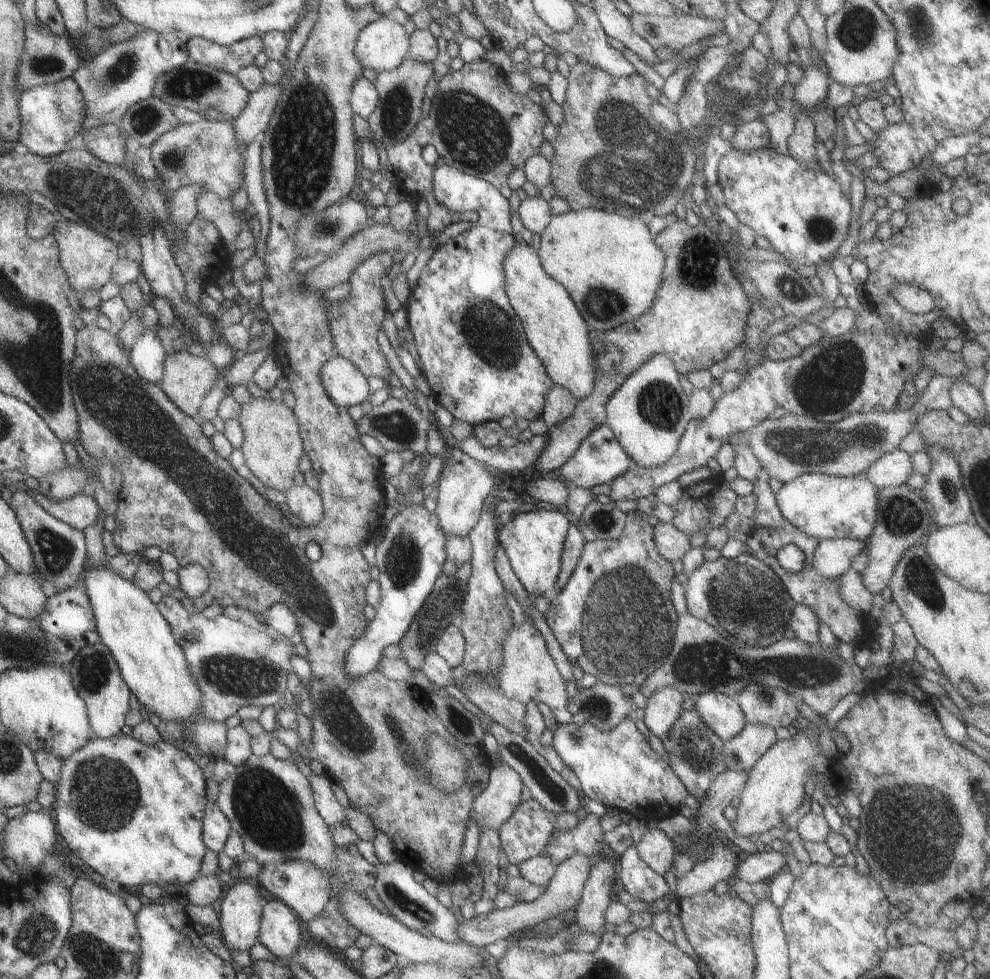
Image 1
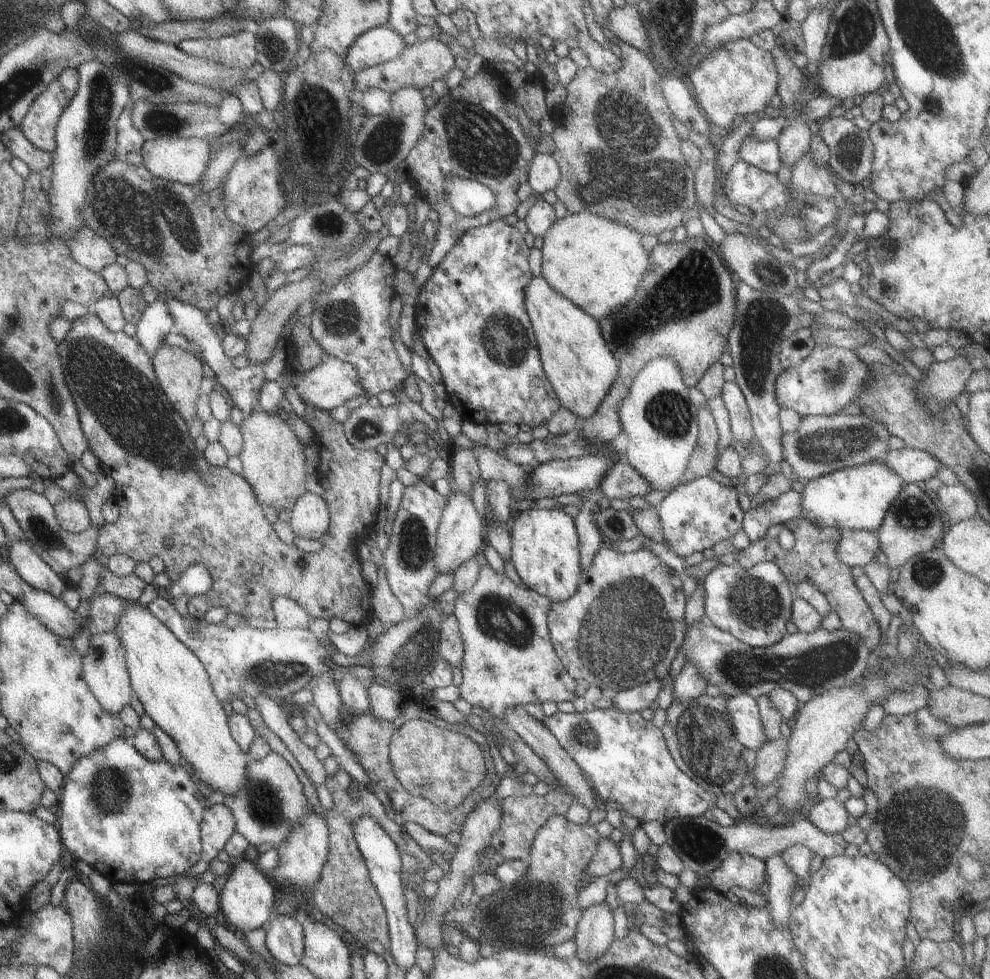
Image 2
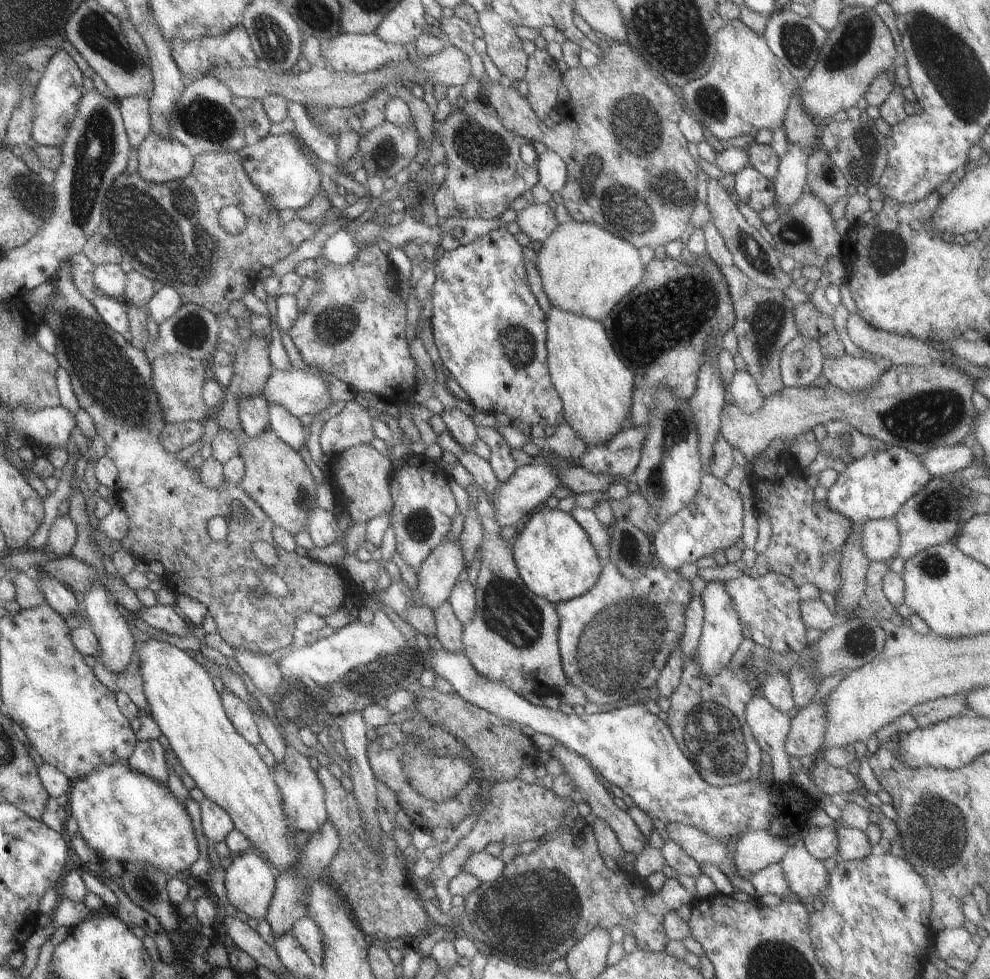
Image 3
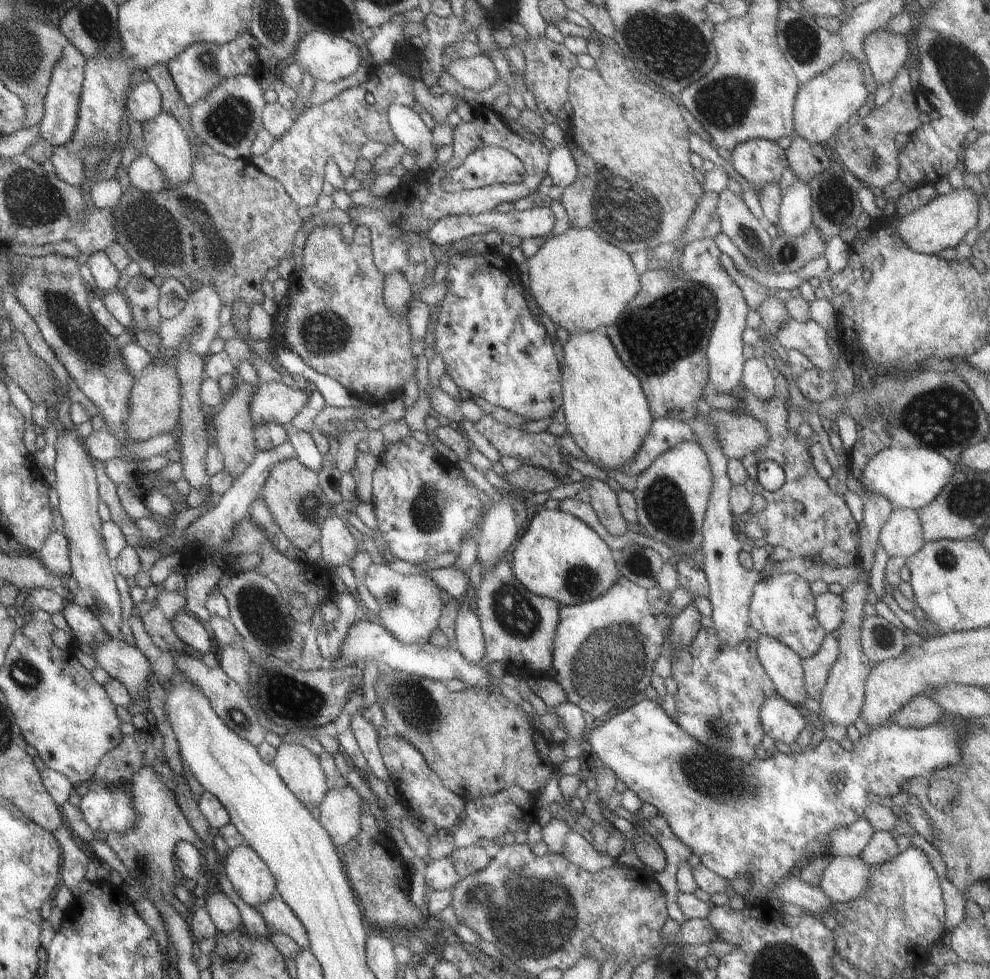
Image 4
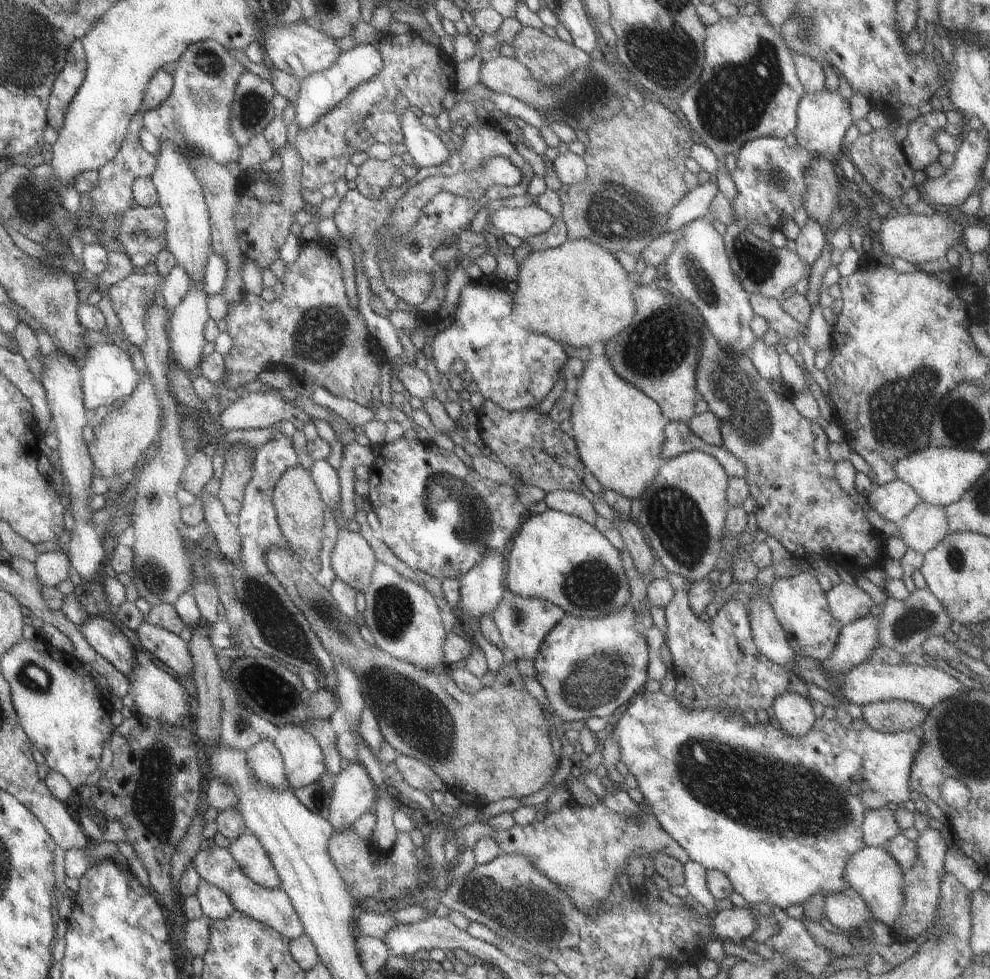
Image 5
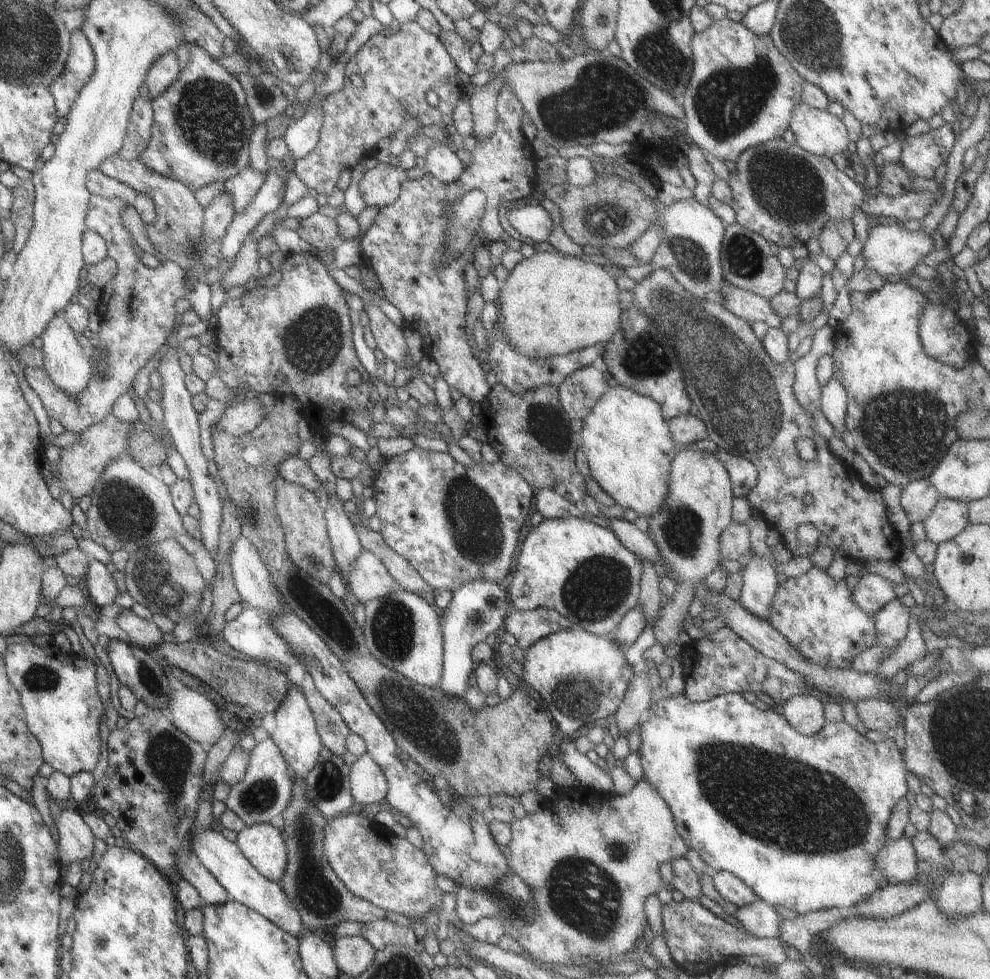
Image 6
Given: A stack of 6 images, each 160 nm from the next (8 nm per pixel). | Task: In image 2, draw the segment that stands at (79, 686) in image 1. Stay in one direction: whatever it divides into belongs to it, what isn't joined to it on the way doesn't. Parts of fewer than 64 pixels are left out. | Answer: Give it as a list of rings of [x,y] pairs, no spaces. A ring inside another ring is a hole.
[[[111,630],[101,631],[90,636],[89,648],[81,657],[82,675],[88,691],[95,697],[105,712],[116,715],[122,706],[129,705],[133,695],[124,661],[124,650],[119,637]]]

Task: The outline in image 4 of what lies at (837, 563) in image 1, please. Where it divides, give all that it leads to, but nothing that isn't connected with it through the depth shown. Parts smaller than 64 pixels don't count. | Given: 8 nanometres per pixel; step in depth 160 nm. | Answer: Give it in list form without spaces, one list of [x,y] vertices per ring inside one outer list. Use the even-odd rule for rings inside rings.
[[[913,509],[890,512],[881,524],[878,542],[889,557],[909,557],[926,544],[921,538],[921,524]]]

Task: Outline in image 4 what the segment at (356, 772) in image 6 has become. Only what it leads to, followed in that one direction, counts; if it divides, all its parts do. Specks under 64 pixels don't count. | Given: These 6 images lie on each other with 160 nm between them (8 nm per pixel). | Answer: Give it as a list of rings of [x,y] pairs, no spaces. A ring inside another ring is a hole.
[[[349,788],[328,790],[318,806],[317,822],[329,836],[333,848],[346,844],[359,829],[361,798]]]

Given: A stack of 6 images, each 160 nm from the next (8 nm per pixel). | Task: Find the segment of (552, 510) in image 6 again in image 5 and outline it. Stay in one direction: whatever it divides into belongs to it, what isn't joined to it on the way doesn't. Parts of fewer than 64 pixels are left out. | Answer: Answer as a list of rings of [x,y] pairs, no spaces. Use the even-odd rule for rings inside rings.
[[[568,491],[547,492],[543,496],[543,504],[547,509],[560,511],[594,526],[596,513],[591,502],[581,494]]]

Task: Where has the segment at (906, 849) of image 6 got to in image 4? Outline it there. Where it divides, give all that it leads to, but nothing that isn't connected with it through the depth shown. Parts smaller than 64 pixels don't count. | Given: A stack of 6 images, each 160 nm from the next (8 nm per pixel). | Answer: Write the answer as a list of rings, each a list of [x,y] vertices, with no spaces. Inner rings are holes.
[[[859,856],[831,858],[816,886],[831,902],[845,903],[863,894],[867,888],[867,874],[869,865],[861,862]]]

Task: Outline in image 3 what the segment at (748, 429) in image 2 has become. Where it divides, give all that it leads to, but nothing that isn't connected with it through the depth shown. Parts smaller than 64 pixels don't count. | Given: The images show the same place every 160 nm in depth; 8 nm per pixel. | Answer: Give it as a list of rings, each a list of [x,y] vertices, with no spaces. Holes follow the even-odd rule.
[[[745,370],[734,371],[726,386],[730,402],[741,412],[751,414],[764,403],[764,396],[759,392],[756,380]]]

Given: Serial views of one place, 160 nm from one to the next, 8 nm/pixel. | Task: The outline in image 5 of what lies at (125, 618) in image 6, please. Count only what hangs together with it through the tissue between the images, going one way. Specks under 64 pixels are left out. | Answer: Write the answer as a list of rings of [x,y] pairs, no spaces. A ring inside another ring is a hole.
[[[147,622],[139,624],[134,632],[141,646],[159,662],[169,670],[173,670],[177,676],[185,676],[193,680],[193,662],[189,656],[188,644],[178,635],[157,626],[151,626]]]

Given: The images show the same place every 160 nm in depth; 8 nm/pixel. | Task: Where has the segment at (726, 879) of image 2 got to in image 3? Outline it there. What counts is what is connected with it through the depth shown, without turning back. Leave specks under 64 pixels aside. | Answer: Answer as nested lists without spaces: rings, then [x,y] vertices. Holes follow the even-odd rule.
[[[769,863],[765,868],[754,872],[748,879],[757,897],[763,894],[777,894],[782,899],[795,898],[784,879],[779,863]]]

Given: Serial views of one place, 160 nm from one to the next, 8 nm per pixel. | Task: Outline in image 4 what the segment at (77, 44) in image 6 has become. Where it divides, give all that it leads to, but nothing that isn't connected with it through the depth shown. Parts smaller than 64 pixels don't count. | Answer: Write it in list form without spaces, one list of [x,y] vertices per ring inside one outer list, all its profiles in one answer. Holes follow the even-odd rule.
[[[67,44],[51,68],[49,85],[45,96],[43,96],[43,115],[37,124],[37,130],[39,139],[49,142],[53,147],[69,143],[73,132],[75,132],[75,118],[77,118],[77,106],[79,106],[85,64],[85,58],[73,46]]]

